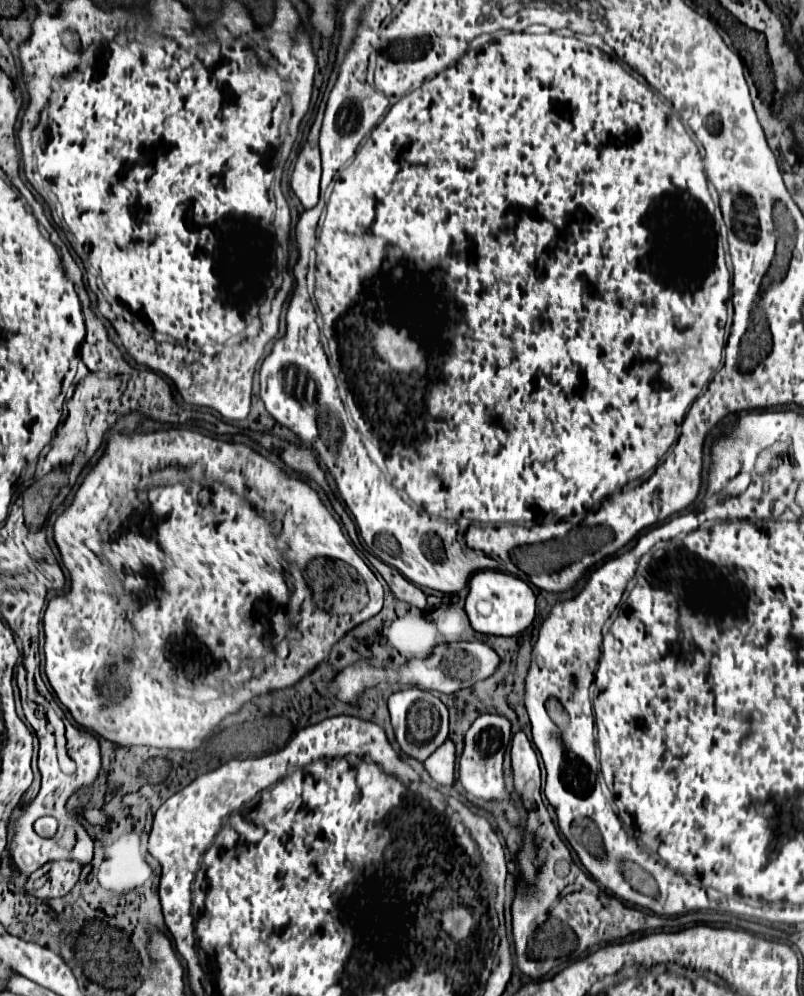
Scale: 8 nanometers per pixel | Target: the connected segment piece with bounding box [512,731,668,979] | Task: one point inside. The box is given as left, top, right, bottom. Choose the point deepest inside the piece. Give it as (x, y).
(569, 913)

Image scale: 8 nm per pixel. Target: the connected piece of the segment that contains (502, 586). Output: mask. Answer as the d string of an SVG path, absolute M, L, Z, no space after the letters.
M478 571L472 575L468 587L470 587L470 593L466 597L464 609L468 613L468 619L474 631L484 635L512 637L524 631L532 623L534 611L536 611L536 597L522 579L500 571Z

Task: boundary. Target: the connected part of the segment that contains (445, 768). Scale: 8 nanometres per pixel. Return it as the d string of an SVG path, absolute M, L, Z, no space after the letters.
M446 741L434 751L434 755L424 761L424 767L434 783L438 783L440 787L450 787L454 783L454 761L454 743Z

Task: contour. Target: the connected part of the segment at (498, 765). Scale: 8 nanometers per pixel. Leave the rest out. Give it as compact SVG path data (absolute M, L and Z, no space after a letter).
M480 715L472 727L468 729L466 737L464 737L464 751L460 757L460 783L464 787L466 793L474 795L478 801L492 801L498 803L504 811L506 821L512 827L520 827L522 817L514 805L514 799L510 797L510 793L506 791L504 785L504 773L502 773L502 759L504 759L504 751L510 743L510 721L502 715Z

